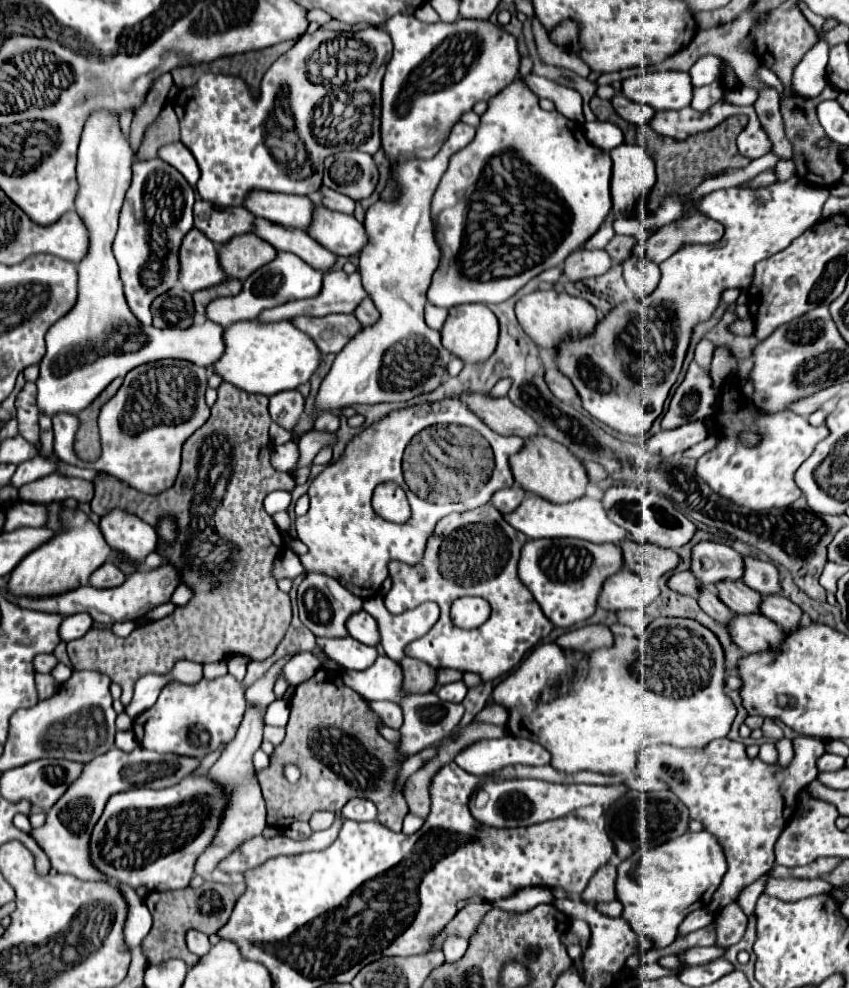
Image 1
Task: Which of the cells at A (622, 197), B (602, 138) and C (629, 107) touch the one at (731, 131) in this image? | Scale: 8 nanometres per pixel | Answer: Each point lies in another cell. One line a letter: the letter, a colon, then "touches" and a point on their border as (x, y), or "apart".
A: touches (648, 155)
B: touches (616, 125)
C: touches (623, 117)

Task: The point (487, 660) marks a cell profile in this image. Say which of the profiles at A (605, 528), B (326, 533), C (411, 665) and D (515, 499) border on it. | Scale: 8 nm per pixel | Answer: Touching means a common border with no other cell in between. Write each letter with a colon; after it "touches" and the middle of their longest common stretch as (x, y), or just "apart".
A: touches (514, 527)
B: touches (430, 538)
C: touches (422, 661)
D: touches (497, 509)

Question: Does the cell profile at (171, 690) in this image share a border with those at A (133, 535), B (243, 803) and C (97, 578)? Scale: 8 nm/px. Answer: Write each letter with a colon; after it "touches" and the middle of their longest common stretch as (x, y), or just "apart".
A: apart
B: touches (239, 725)
C: apart

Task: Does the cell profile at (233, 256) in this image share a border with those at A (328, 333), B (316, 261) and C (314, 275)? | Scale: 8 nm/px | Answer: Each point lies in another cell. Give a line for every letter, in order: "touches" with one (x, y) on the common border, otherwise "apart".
A: apart
B: touches (266, 241)
C: touches (262, 266)

